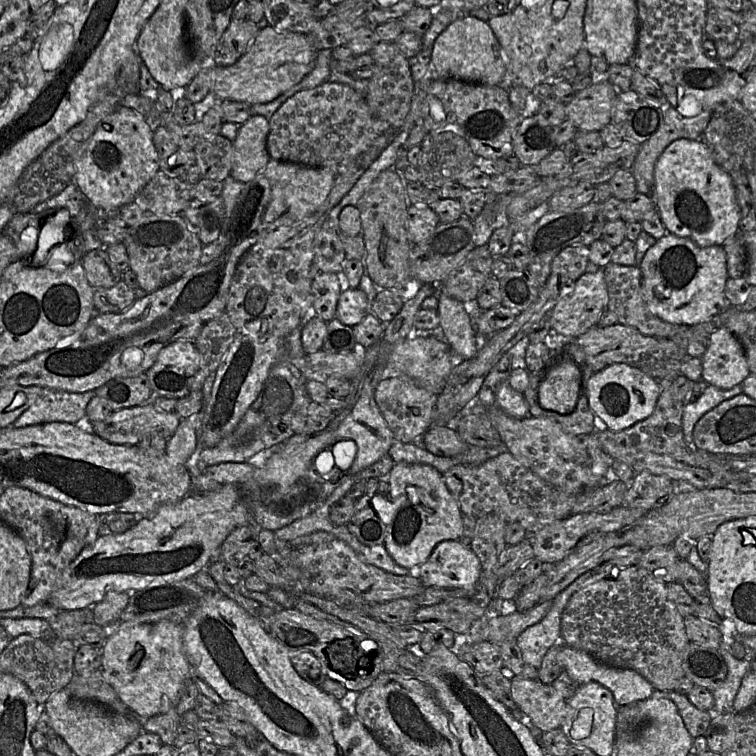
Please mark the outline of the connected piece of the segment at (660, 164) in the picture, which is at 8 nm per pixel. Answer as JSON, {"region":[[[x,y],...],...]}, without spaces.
{"region":[[[702,138],[700,142],[677,139],[665,148],[655,164],[652,198],[667,233],[689,238],[699,247],[722,246],[728,238],[739,232],[740,206],[733,180],[714,162],[710,146]]]}

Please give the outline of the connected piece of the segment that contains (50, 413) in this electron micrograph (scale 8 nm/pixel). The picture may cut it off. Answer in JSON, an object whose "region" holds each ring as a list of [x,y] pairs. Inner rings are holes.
{"region":[[[46,389],[37,400],[14,421],[14,428],[24,428],[38,424],[63,422],[81,425],[86,420],[89,401],[95,390],[74,393]]]}

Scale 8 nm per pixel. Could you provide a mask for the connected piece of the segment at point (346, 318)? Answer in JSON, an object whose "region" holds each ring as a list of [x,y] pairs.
{"region":[[[359,287],[348,288],[340,294],[336,318],[343,324],[354,327],[370,312],[367,295]]]}

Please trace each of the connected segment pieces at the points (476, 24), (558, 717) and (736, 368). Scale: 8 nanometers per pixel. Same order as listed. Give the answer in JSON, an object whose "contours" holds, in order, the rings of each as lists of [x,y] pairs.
{"contours":[[[[463,15],[436,39],[430,63],[432,80],[453,78],[467,83],[499,86],[505,76],[504,56],[488,22]]],[[[514,675],[511,692],[533,730],[545,733],[561,727],[568,711],[567,700],[551,684]]],[[[725,327],[710,334],[709,346],[701,361],[702,380],[723,390],[741,384],[750,373],[740,341]]]]}

